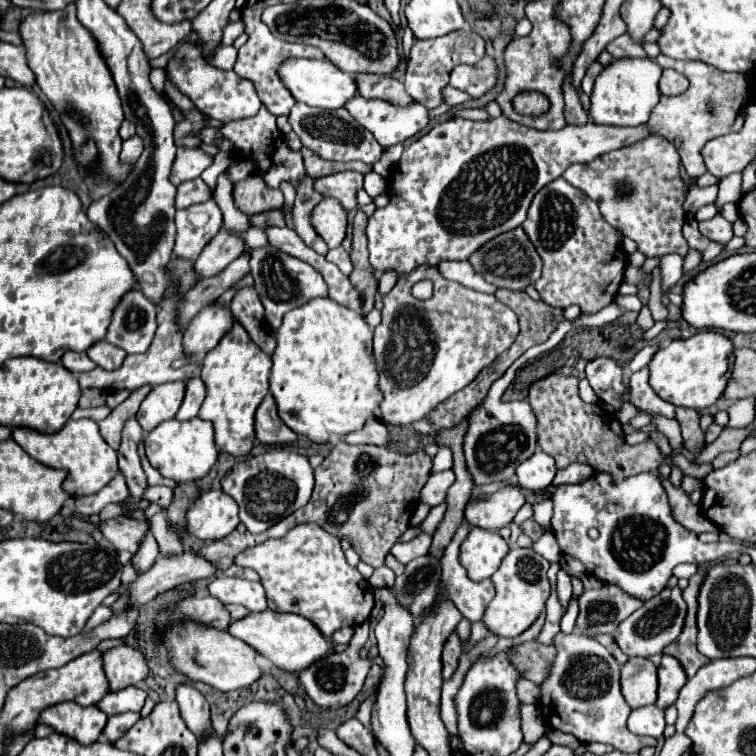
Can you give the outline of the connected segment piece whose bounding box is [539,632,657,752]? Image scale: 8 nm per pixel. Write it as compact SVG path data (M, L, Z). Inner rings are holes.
M559 632L555 640L557 660L549 670L549 680L541 684L539 706L555 730L571 732L579 742L605 742L621 752L639 752L643 746L655 746L655 738L635 736L627 730L631 708L619 690L619 664L611 652L597 640L583 634Z

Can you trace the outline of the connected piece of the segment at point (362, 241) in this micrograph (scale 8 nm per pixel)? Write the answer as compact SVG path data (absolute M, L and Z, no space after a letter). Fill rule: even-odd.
M359 210L357 216L353 218L353 252L351 252L353 272L349 274L349 280L363 294L363 314L367 314L373 308L375 296L377 296L377 286L379 286L375 268L369 262L365 228L367 228L367 214L363 210Z

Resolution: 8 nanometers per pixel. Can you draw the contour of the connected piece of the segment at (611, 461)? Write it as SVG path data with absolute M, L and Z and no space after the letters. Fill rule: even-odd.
M551 374L547 378L537 380L529 388L529 404L537 416L537 444L543 452L555 458L557 468L567 468L569 464L581 462L591 466L595 472L605 472L611 474L615 482L621 482L629 476L641 474L641 472L657 472L661 464L677 466L683 474L695 476L699 480L705 478L705 474L711 468L711 464L695 466L691 464L685 456L675 454L671 460L667 460L659 446L653 440L647 440L637 446L629 446L623 438L621 422L609 414L603 406L599 404L585 404L579 398L577 392L579 378L577 376L559 376Z

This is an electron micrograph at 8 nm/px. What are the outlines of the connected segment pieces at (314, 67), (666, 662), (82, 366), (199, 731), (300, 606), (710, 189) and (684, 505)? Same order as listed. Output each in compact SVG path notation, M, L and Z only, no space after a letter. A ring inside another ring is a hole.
M287 60L279 68L279 72L281 72L281 80L285 80L285 86L295 96L297 102L303 102L321 110L343 108L349 100L353 100L353 96L359 94L355 76L341 72L329 60Z
M663 654L661 666L659 666L659 698L657 698L657 708L667 708L675 704L679 690L685 686L687 676L679 660L673 656Z
M65 352L61 358L61 364L71 370L73 374L81 374L81 372L89 372L93 370L97 364L93 364L93 360L89 360L89 356L85 352Z
M189 684L177 686L177 704L181 708L181 718L185 720L187 728L203 742L213 732L209 704L203 694Z
M299 524L293 530L289 530L283 538L269 538L259 546L247 548L245 552L235 556L235 564L237 566L247 566L259 572L261 576L261 584L265 588L267 594L267 602L269 602L269 610L273 612L293 612L299 616L309 618L327 638L331 638L331 634L343 626L359 626L363 624L371 610L373 610L373 596L369 582L359 574L357 568L347 564L345 552L339 544L339 538L325 532L323 528L319 528L317 524ZM321 610L327 612L327 616L317 616Z
M717 184L715 186L705 186L705 188L693 186L689 190L689 194L687 194L687 200L685 200L685 212L687 214L695 214L701 206L713 202L717 198L717 190L719 190Z
M663 482L667 496L669 496L669 504L673 510L673 518L685 526L687 530L701 534L701 532L719 532L719 528L705 518L705 512L701 512L701 506L691 504L691 500L687 498L687 494L681 488L673 488L671 482Z

